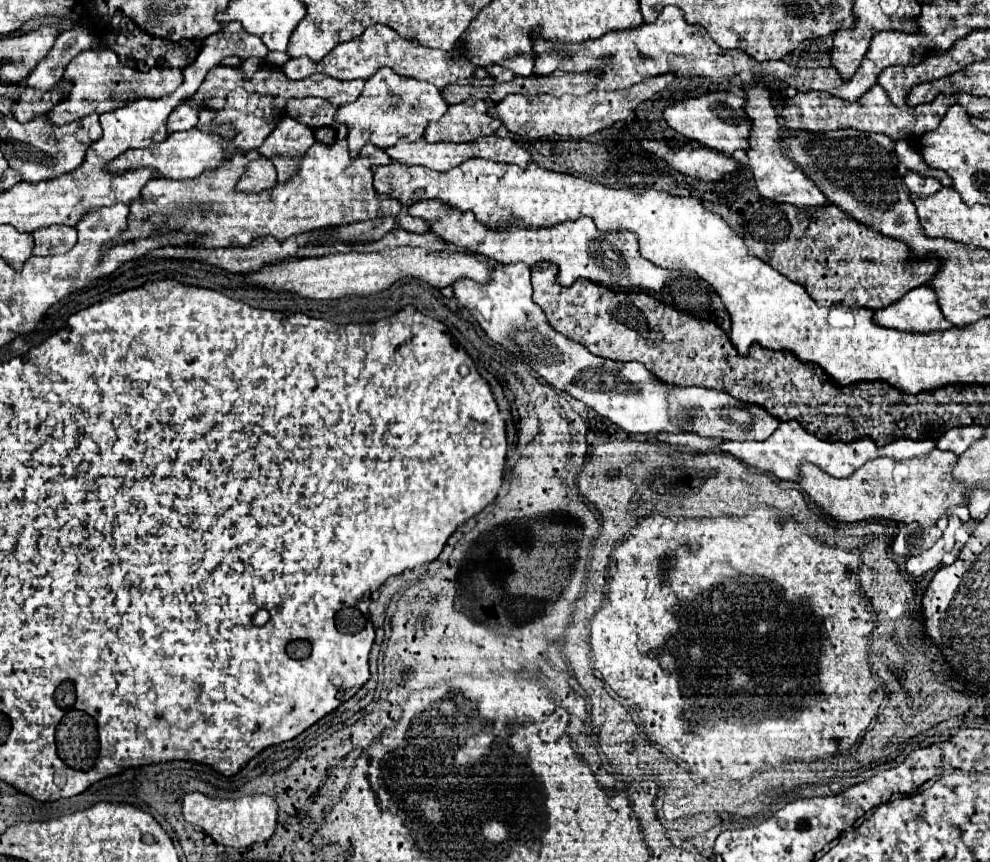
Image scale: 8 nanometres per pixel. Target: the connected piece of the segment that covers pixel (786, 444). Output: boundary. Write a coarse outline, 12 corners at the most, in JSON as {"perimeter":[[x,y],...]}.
{"perimeter":[[796,421],[766,441],[722,441],[720,451],[782,481],[802,461],[850,477],[878,457],[924,457],[936,443],[822,441]]}

